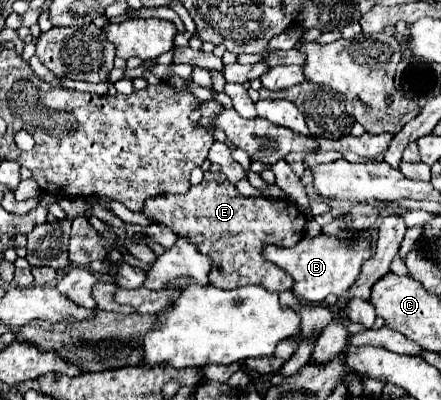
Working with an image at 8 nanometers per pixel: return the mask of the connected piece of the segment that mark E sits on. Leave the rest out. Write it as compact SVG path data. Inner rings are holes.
M206 172L204 180L198 186L192 186L186 194L164 194L158 198L150 198L144 204L142 210L146 216L156 220L162 226L172 228L178 236L186 236L192 244L196 244L196 250L212 258L212 272L210 272L210 284L222 290L240 288L246 284L260 284L270 292L284 292L292 290L292 278L290 274L282 272L274 263L266 260L262 251L268 244L274 246L296 246L304 238L304 226L306 218L300 212L300 208L292 200L270 200L262 196L242 196L234 184L226 180L222 172Z

